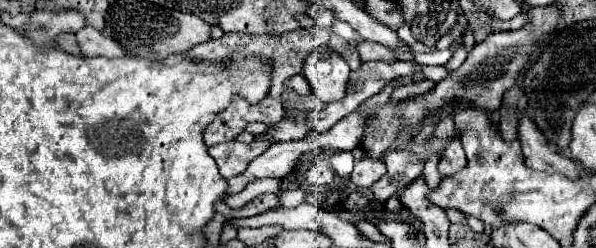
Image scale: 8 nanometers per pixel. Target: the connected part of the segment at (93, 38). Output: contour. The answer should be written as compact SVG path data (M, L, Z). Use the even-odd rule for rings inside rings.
M84 26L76 32L76 40L80 46L80 52L84 56L106 56L106 58L118 58L124 56L126 50L112 38L106 38L92 26Z

